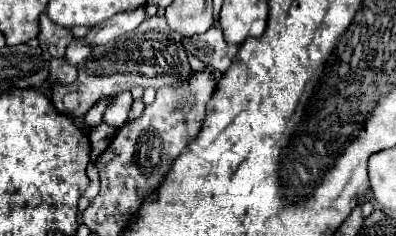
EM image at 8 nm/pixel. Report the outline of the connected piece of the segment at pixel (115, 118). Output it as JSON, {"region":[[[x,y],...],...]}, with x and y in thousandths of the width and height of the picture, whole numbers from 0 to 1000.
{"region":[[[298,398],[288,407],[268,466],[263,466],[263,517],[283,542],[308,542],[318,500],[323,500],[323,475],[328,475],[328,449],[333,449],[333,398]]]}

